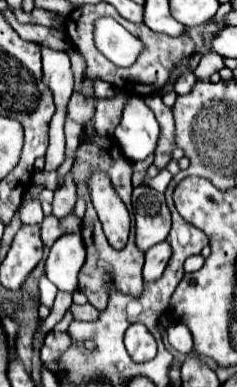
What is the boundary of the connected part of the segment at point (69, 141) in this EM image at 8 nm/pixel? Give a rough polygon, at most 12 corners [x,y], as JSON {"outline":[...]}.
{"outline":[[66,119],[66,159],[58,167],[58,187],[74,163],[82,141],[82,125]]}

